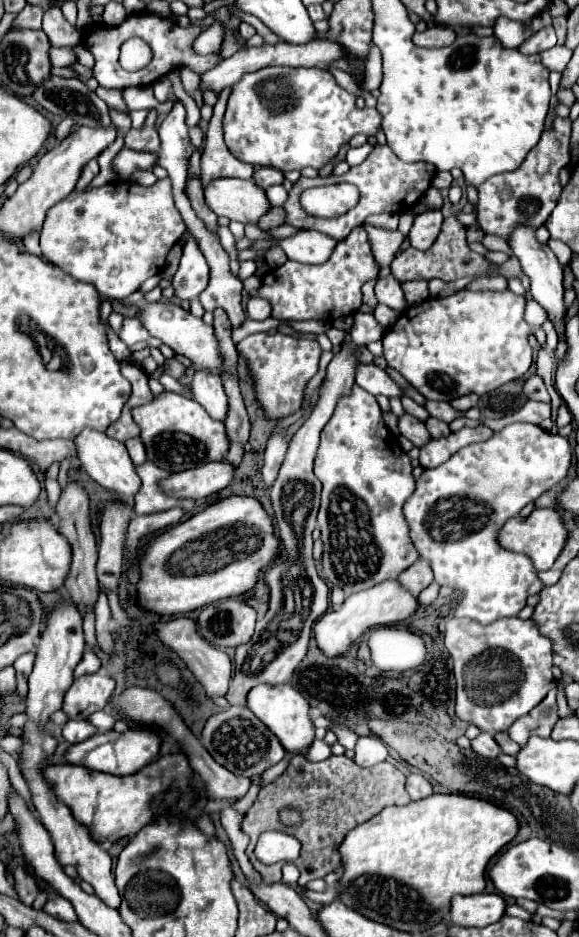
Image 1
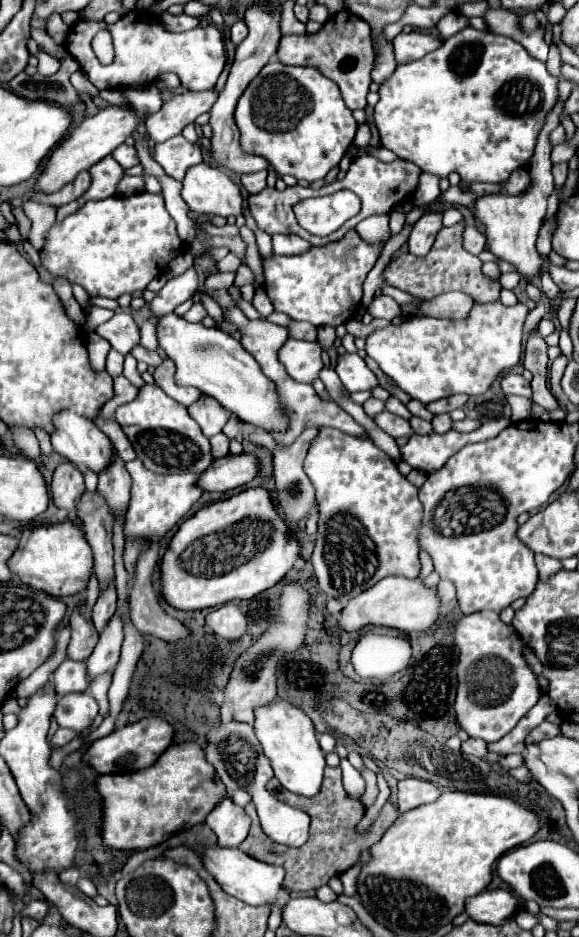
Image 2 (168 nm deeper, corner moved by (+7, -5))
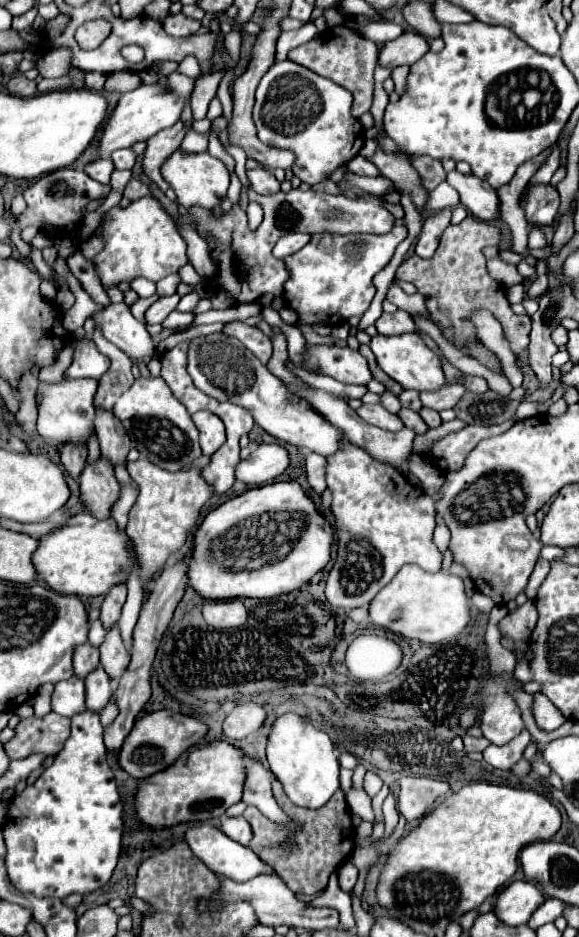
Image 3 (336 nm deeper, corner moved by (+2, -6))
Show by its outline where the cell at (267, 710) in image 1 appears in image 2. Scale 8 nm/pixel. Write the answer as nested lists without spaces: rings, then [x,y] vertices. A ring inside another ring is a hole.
[[[274,699],[270,701],[270,705],[254,709],[254,731],[282,787],[304,797],[312,797],[320,791],[326,761],[322,749],[318,747],[314,725],[302,709],[284,699]]]

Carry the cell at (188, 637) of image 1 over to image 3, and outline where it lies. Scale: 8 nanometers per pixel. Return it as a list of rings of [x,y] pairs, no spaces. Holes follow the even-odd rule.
[[[145,458],[127,462],[127,472],[137,482],[141,492],[129,510],[125,530],[135,546],[135,552],[139,554],[143,582],[147,582],[151,574],[167,562],[169,554],[185,544],[187,534],[197,526],[201,508],[211,498],[211,486],[201,478],[199,468],[189,472],[167,472]]]

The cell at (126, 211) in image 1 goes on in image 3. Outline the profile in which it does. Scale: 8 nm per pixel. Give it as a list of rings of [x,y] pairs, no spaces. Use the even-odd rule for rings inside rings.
[[[139,198],[131,202],[127,208],[111,208],[103,218],[103,236],[105,248],[93,260],[97,272],[101,276],[103,288],[117,286],[119,282],[129,282],[137,276],[143,276],[151,282],[157,282],[169,274],[175,274],[187,260],[187,244],[179,236],[173,220],[165,212],[165,208],[155,198]]]

